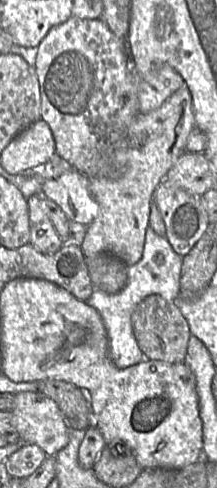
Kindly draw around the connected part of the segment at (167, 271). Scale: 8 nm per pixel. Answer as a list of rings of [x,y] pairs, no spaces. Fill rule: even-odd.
[[[148,226],[145,233],[145,243],[142,257],[136,264],[128,267],[128,281],[124,289],[115,294],[108,294],[103,291],[94,289],[91,296],[86,301],[90,306],[97,310],[102,318],[109,340],[109,356],[112,362],[118,368],[126,368],[146,359],[145,354],[139,348],[136,338],[134,336],[131,323],[131,314],[135,307],[145,297],[152,294],[158,294],[166,300],[175,301],[175,299],[180,295],[180,275],[182,261],[183,257],[173,250],[166,237],[159,236],[150,226]],[[158,254],[163,255],[163,261],[161,263],[158,263],[156,261],[156,256]]]

